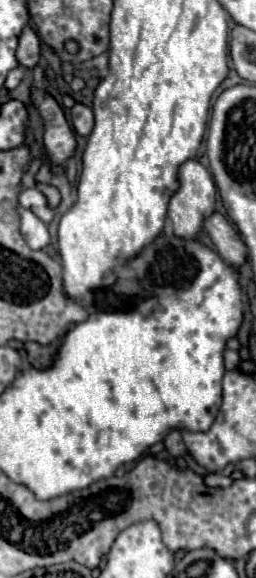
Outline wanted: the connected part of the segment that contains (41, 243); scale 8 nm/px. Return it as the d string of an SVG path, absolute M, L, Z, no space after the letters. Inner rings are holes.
M20 210L20 232L30 248L44 250L50 242L48 228L42 220L38 220L30 210Z

